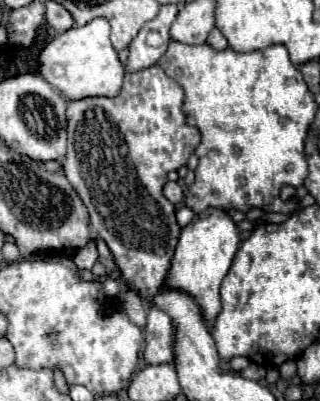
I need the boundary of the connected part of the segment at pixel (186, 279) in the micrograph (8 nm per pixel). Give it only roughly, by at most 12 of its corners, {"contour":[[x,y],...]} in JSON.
{"contour":[[226,211],[182,229],[162,289],[188,293],[202,317],[222,311],[218,289],[238,227]]}

